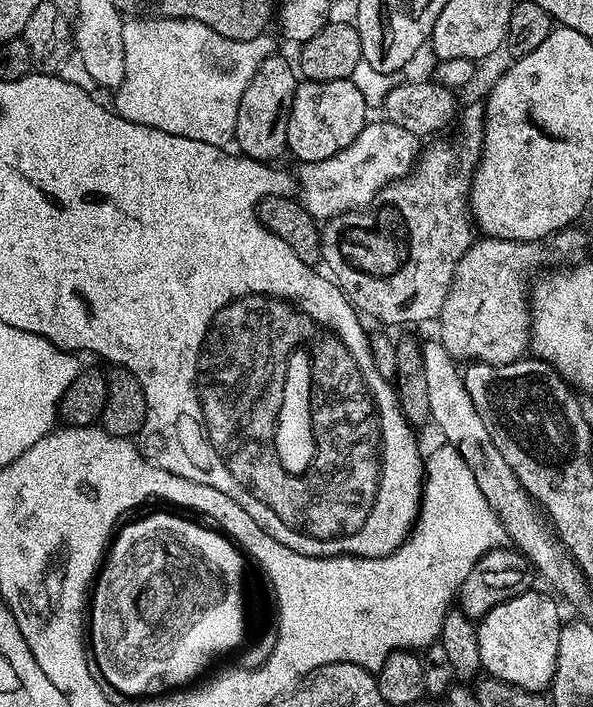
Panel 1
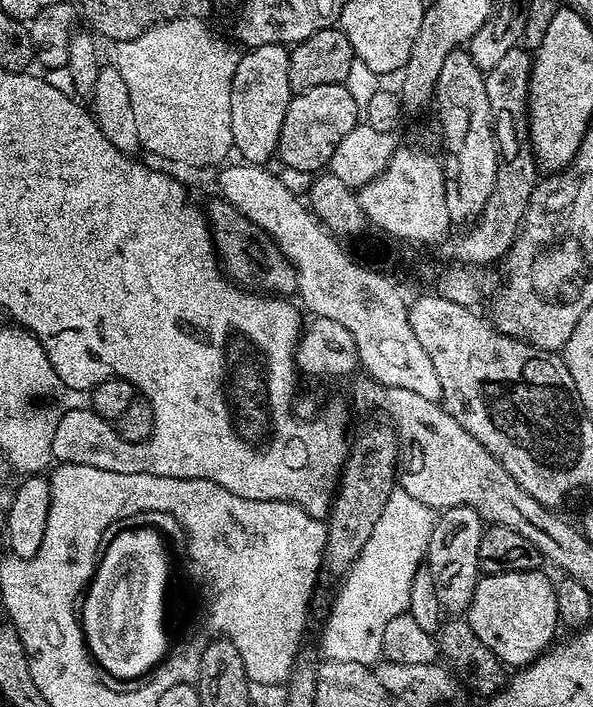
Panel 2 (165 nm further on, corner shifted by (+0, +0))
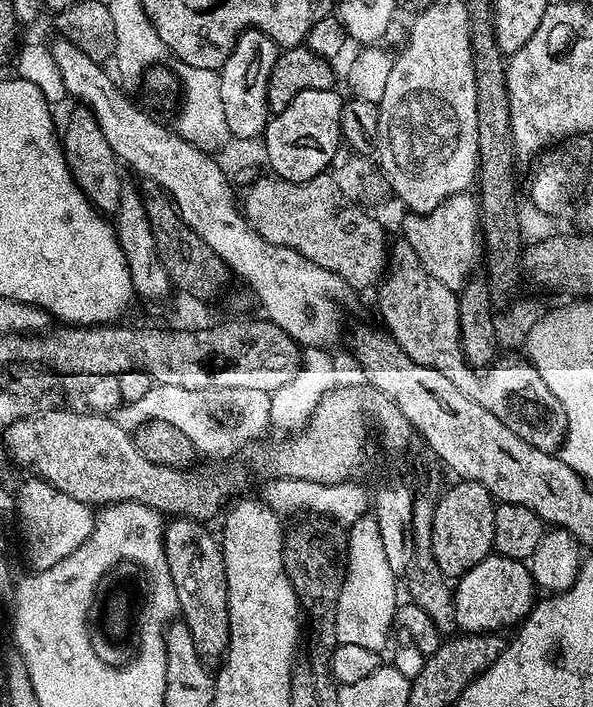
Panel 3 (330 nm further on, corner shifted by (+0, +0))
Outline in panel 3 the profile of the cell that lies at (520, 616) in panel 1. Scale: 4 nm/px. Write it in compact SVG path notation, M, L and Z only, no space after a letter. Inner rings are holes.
M493 554L455 581L454 595L456 626L461 633L499 633L504 630L500 628L519 625L532 611L538 600L538 589L525 561Z

